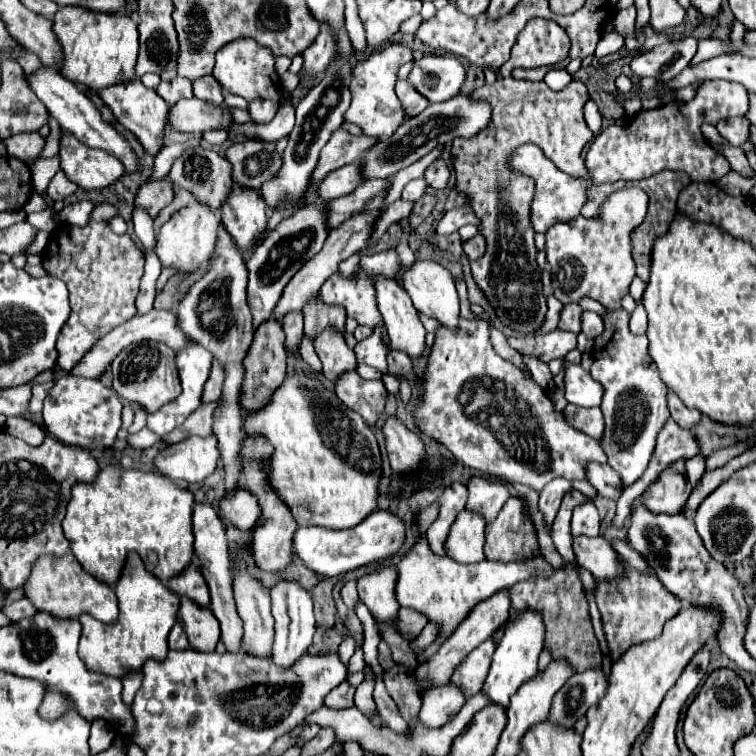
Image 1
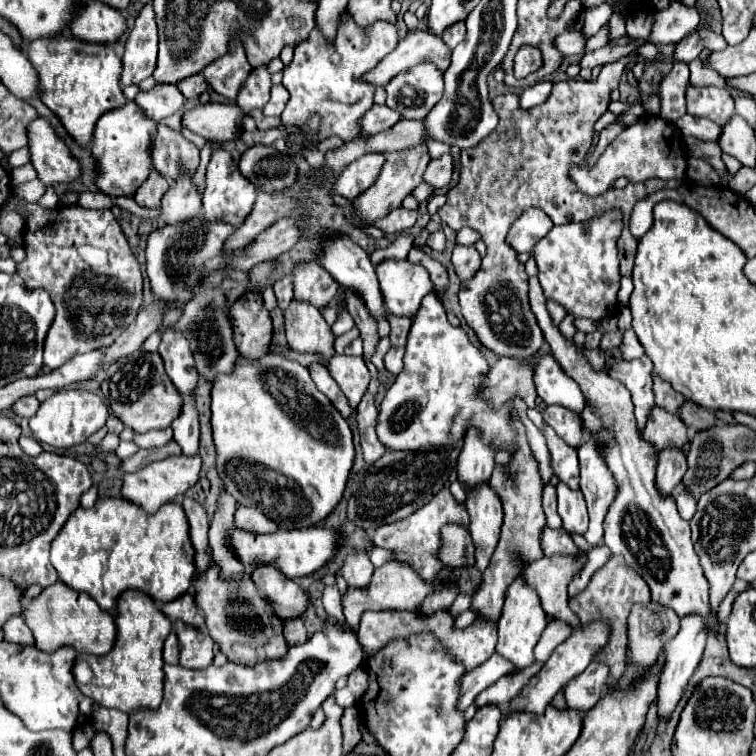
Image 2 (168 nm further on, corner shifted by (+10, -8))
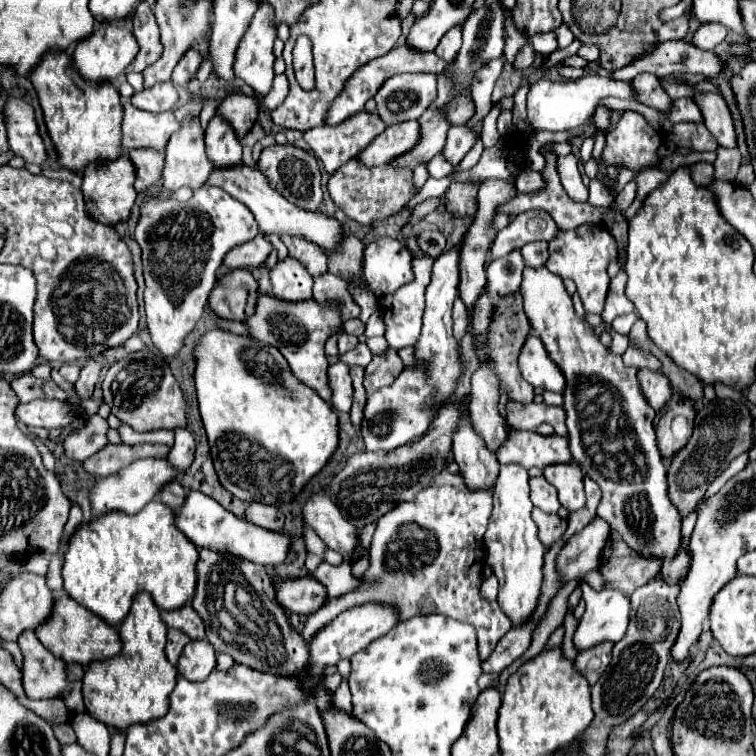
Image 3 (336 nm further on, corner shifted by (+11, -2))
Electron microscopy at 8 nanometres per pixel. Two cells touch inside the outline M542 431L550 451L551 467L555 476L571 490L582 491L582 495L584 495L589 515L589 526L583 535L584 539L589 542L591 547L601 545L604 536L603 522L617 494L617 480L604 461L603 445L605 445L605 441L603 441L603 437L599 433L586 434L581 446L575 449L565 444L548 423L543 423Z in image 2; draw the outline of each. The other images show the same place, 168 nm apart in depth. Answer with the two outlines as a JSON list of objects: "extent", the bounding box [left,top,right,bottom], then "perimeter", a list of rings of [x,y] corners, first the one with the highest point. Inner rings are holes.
[{"extent":[542,423,581,491],"perimeter":[[[543,423],[542,431],[550,451],[551,467],[555,476],[571,490],[581,491],[577,449],[565,444],[548,423]]]},{"extent":[577,433,617,547],"perimeter":[[[599,433],[586,434],[581,446],[577,449],[580,468],[580,488],[582,495],[584,495],[589,515],[589,526],[583,537],[589,542],[591,547],[603,543],[603,522],[617,494],[617,480],[604,461],[603,445],[605,445],[605,441],[603,441],[603,437]]]}]

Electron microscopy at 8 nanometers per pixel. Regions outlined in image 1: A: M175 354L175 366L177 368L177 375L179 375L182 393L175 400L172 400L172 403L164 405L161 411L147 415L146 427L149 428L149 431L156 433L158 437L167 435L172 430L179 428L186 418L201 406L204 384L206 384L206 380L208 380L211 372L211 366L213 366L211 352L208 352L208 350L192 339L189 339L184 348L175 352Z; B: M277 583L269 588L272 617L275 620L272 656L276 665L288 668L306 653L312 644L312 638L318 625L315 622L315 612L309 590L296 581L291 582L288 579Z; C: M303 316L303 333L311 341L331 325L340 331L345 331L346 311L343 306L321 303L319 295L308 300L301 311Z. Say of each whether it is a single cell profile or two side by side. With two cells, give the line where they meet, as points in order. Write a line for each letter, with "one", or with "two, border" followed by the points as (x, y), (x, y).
A: one
B: one
C: one

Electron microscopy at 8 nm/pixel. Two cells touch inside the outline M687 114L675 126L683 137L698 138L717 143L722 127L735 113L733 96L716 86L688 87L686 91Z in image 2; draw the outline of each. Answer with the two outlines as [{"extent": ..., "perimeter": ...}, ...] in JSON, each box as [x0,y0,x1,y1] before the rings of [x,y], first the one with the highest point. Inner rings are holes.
[{"extent":[686,86,735,127],"perimeter":[[[716,86],[688,87],[686,105],[687,114],[707,118],[721,127],[735,113],[733,96]]]},{"extent":[675,114,722,143],"perimeter":[[[684,114],[680,120],[677,120],[675,126],[681,131],[683,137],[698,138],[710,143],[717,143],[722,135],[722,127],[704,117]]]}]

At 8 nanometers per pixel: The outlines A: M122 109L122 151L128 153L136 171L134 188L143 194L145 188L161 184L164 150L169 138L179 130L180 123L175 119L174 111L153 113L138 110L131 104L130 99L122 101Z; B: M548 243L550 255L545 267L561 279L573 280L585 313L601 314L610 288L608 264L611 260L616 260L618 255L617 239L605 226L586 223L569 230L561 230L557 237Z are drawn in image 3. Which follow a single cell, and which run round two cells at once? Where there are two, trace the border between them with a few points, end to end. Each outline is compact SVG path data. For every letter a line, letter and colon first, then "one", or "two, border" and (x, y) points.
A: two, border (126, 151), (131, 148), (148, 147), (163, 153)
B: one

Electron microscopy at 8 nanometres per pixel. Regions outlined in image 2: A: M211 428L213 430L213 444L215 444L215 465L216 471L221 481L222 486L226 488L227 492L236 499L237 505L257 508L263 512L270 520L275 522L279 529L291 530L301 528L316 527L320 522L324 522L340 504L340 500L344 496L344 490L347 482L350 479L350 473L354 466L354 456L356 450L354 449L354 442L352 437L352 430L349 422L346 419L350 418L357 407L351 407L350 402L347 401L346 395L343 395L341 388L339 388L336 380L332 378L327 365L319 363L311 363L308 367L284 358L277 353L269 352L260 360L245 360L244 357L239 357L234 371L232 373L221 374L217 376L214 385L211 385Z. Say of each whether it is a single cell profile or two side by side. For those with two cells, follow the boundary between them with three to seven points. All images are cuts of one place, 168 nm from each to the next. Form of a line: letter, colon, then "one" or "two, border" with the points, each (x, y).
A: two, border (307, 367), (313, 383), (345, 419)

